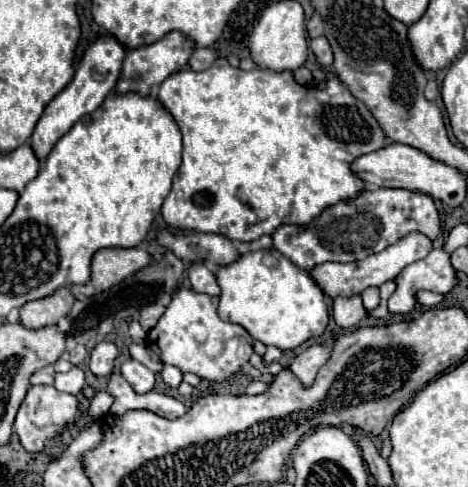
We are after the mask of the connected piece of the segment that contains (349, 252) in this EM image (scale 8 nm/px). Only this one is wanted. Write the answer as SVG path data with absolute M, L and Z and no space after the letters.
M375 188L353 200L343 200L327 208L309 226L279 226L273 234L275 248L303 270L313 270L323 262L355 262L385 250L409 232L423 232L431 240L441 232L433 198L421 192Z

